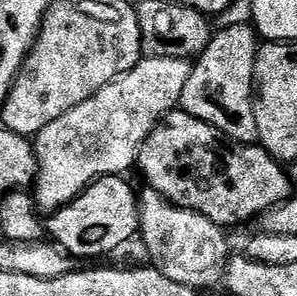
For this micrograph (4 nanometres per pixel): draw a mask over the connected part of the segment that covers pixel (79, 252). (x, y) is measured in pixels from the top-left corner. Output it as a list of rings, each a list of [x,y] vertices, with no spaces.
[[[102,176],[89,184],[72,202],[57,212],[49,213],[48,236],[71,257],[83,256],[90,262],[93,256],[106,256],[122,248],[138,231],[139,193],[122,176]]]

